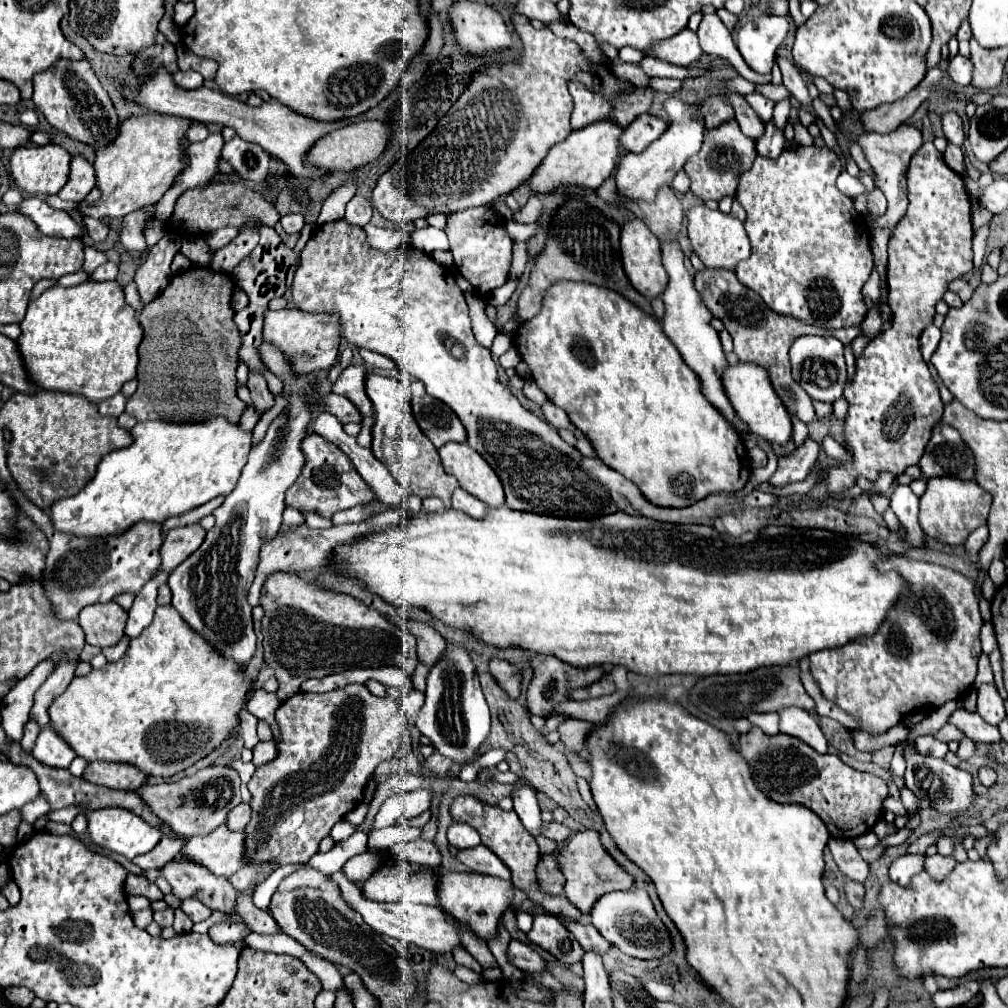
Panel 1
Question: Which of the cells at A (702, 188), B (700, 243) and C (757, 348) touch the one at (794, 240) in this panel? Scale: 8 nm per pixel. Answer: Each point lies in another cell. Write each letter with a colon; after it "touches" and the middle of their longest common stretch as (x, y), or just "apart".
A: touches (743, 173)
B: touches (749, 245)
C: touches (788, 314)

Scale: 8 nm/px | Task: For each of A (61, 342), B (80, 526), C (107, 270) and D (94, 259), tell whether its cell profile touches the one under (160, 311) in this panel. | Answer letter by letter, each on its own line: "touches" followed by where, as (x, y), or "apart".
A: touches (139, 344)
B: touches (191, 421)
C: apart
D: apart

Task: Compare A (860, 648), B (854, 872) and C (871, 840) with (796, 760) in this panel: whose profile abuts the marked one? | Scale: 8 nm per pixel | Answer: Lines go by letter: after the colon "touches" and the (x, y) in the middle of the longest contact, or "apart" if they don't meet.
A: apart
B: touches (841, 838)
C: touches (862, 834)

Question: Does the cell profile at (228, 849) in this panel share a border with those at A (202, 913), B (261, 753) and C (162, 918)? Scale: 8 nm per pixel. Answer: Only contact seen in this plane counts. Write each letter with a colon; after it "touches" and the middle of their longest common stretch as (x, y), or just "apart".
A: apart
B: apart
C: apart

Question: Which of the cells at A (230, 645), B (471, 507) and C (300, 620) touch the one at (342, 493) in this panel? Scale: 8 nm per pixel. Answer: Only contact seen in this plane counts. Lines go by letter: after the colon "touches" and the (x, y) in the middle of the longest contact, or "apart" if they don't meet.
A: touches (301, 468)
B: apart
C: apart

